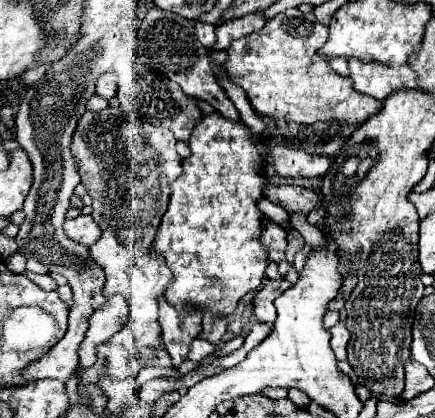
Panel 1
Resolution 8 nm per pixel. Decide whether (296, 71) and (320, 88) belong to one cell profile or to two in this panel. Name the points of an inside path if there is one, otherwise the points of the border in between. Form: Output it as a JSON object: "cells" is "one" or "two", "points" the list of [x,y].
{"cells":"one","points":[[306,86]]}

